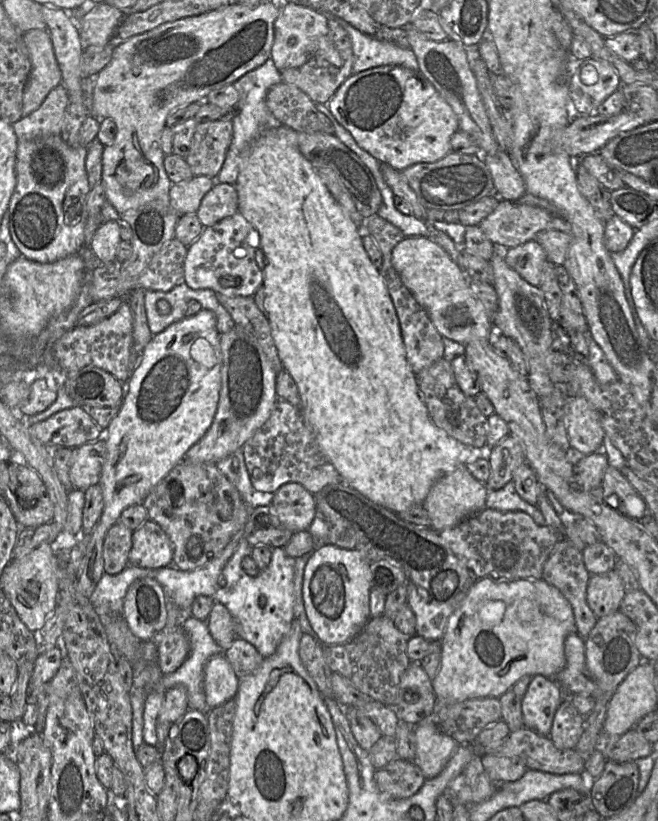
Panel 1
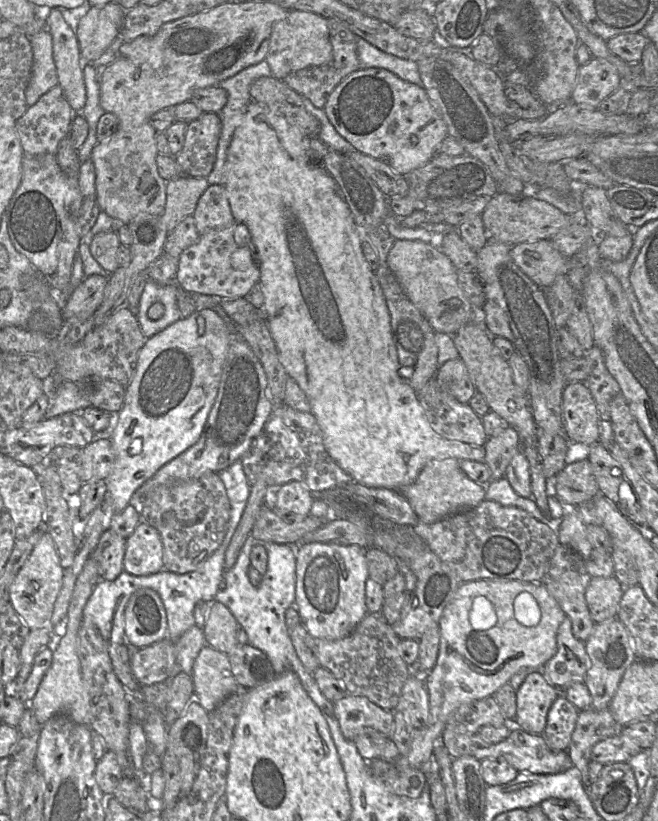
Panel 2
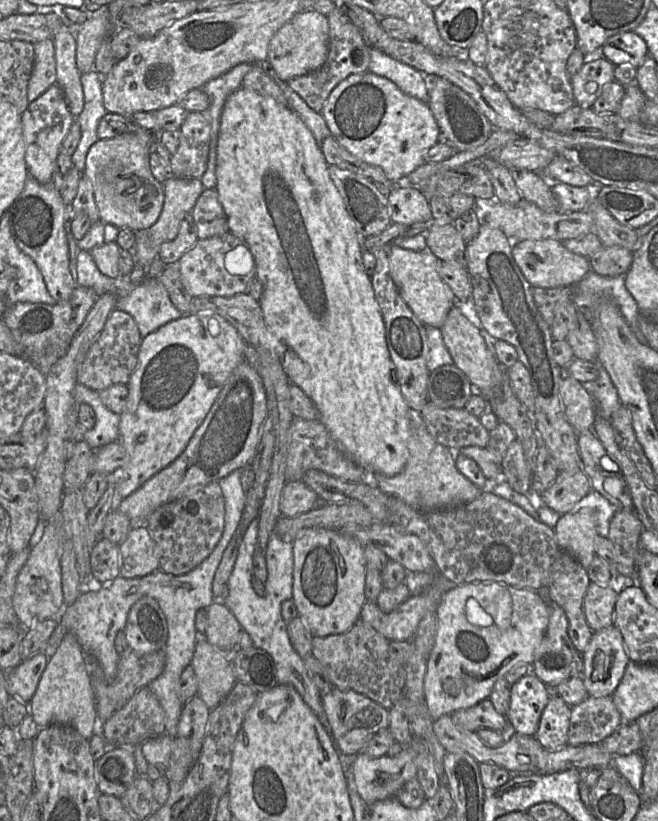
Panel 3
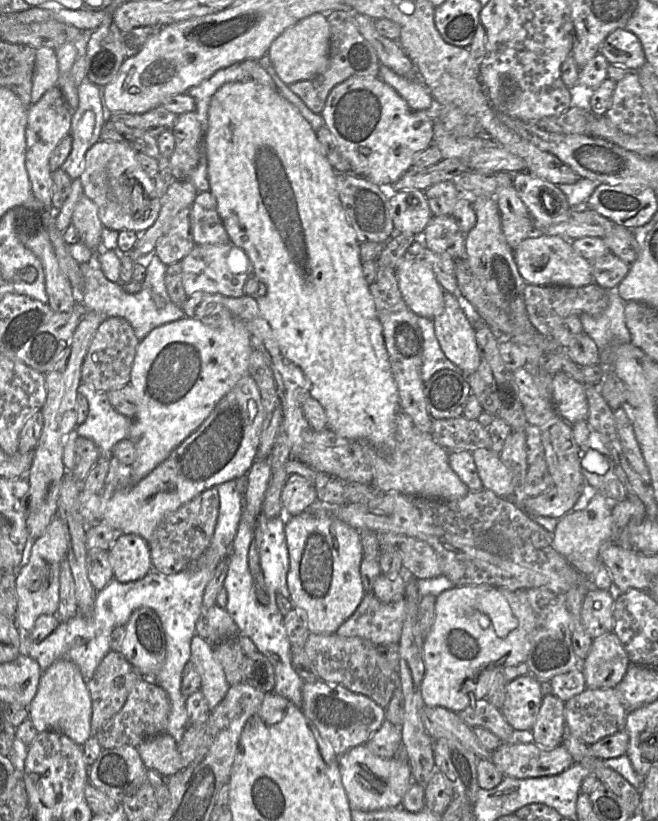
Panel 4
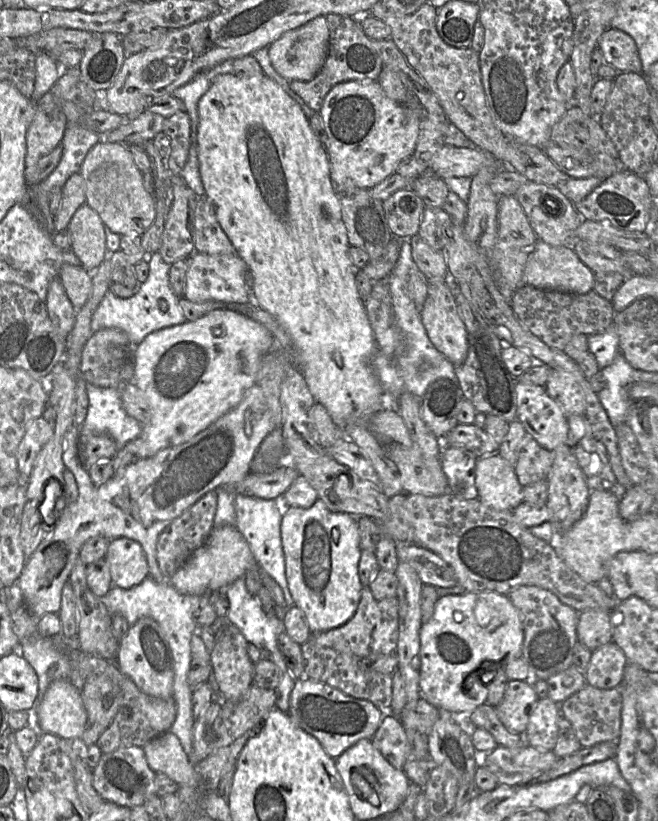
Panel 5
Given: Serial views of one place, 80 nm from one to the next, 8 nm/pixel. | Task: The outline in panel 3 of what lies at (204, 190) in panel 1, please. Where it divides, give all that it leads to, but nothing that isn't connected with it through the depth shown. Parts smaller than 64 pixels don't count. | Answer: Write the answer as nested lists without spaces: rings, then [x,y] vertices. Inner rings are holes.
[[[171,176],[163,183],[164,204],[157,221],[148,228],[155,245],[173,240],[181,221],[190,214],[205,190],[200,179]]]

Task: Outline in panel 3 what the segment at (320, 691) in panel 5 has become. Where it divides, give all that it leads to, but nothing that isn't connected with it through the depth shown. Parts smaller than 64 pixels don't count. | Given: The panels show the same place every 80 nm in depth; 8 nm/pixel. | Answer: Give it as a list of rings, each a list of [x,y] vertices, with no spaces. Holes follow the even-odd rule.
[[[335,687],[322,693],[322,703],[331,727],[331,736],[341,755],[356,756],[376,732],[389,728],[389,710],[356,691]]]

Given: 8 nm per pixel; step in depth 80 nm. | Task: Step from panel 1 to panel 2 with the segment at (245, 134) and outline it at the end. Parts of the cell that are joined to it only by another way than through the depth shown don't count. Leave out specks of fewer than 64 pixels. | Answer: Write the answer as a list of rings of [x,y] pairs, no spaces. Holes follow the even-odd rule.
[[[263,60],[223,80],[218,85],[227,92],[228,99],[225,106],[218,113],[222,128],[217,147],[216,161],[211,173],[207,177],[210,185],[225,185],[225,163],[228,148],[236,128],[242,123],[248,105],[252,101],[250,87],[258,78],[271,75],[268,62]]]

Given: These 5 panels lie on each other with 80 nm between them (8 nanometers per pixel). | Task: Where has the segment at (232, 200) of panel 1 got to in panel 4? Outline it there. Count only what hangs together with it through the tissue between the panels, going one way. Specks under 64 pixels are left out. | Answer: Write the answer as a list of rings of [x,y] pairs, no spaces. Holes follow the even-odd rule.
[[[210,191],[199,192],[190,211],[196,245],[223,245],[231,242],[219,216],[216,198]]]

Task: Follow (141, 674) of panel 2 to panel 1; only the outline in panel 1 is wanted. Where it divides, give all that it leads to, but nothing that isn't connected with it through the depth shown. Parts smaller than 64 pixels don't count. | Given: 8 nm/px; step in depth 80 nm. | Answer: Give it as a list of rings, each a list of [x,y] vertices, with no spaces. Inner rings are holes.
[[[182,629],[163,631],[151,641],[157,646],[156,664],[162,675],[175,672],[190,652],[189,640]]]

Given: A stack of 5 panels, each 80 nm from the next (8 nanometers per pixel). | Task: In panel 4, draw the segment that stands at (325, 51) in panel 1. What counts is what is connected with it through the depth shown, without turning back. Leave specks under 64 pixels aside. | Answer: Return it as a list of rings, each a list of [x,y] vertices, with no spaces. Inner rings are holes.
[[[317,12],[284,30],[270,45],[267,52],[280,79],[290,85],[313,79],[322,73],[329,58],[330,26],[325,13]]]

